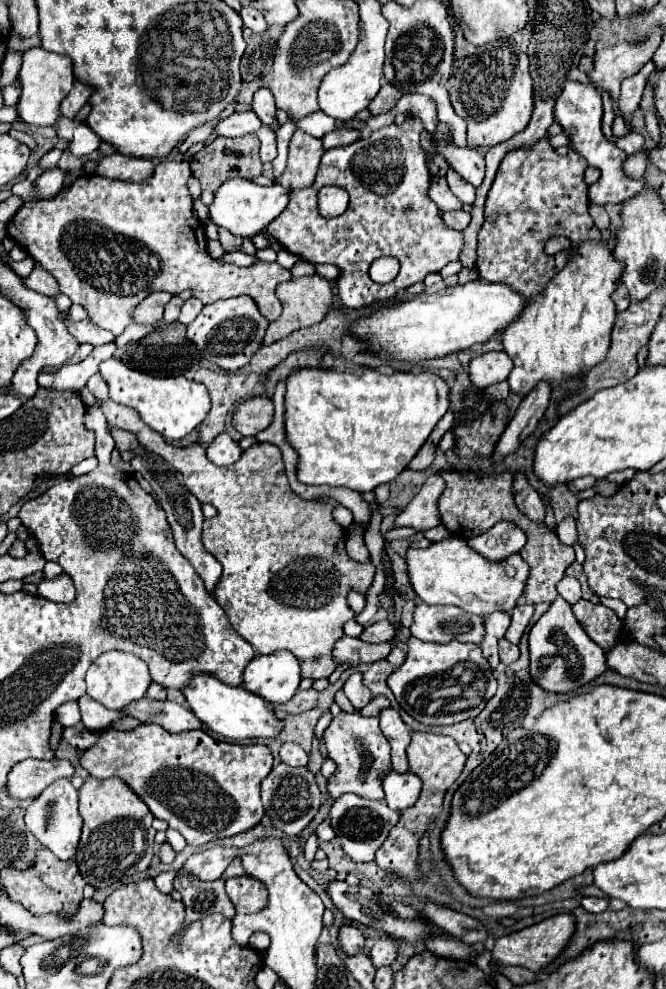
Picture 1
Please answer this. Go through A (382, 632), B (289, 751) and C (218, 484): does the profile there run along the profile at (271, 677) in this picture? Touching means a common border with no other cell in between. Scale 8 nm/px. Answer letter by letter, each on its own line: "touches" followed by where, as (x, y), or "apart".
A: apart
B: apart
C: touches (289, 652)

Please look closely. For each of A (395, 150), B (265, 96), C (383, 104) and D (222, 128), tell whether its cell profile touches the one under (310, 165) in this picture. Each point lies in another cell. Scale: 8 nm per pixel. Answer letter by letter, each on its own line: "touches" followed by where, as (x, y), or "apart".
A: touches (314, 176)
B: apart
C: apart
D: apart

